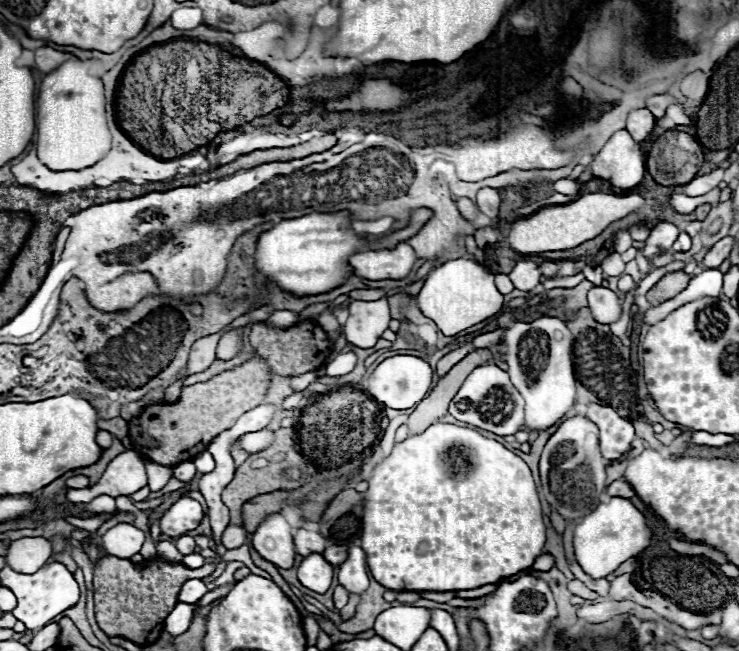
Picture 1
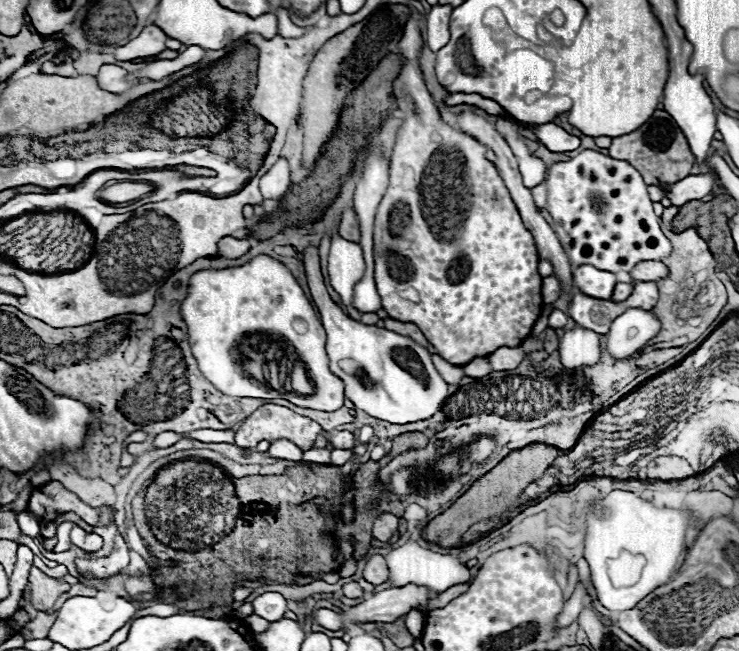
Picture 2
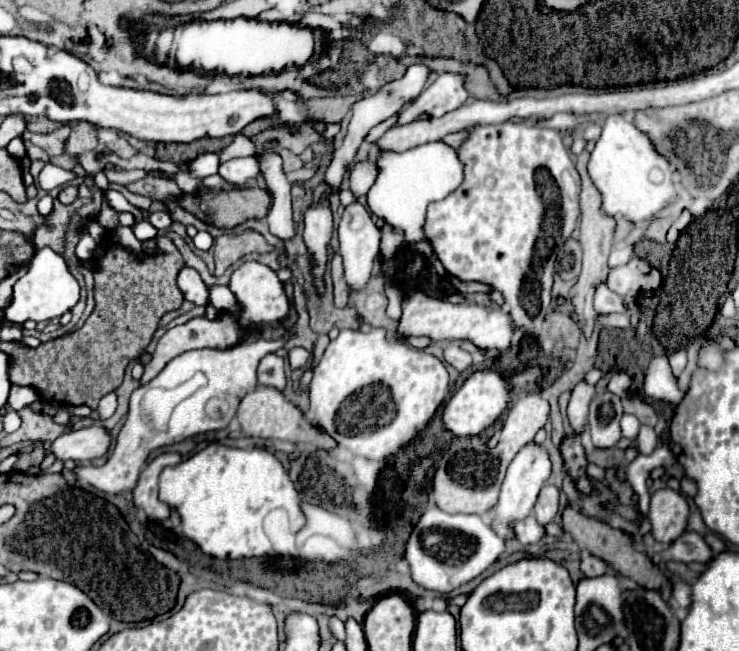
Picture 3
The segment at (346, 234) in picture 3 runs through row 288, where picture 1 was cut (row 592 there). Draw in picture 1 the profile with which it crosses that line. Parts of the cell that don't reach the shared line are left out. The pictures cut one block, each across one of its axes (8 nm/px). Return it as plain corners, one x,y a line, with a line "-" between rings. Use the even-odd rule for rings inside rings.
358,546
348,548
348,558
338,566
340,584
352,592
362,594
368,588
368,570
366,570
366,552

